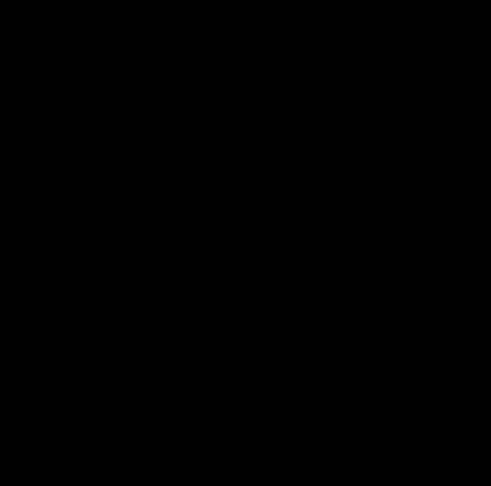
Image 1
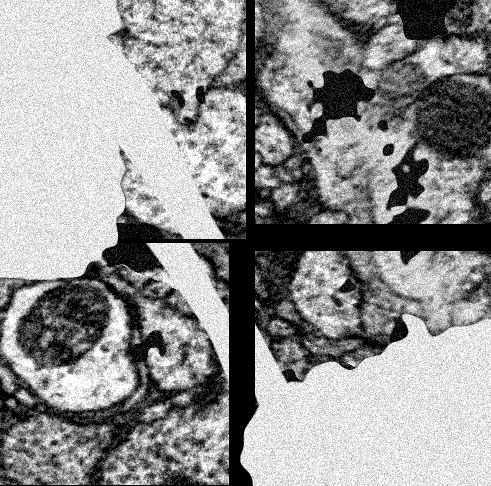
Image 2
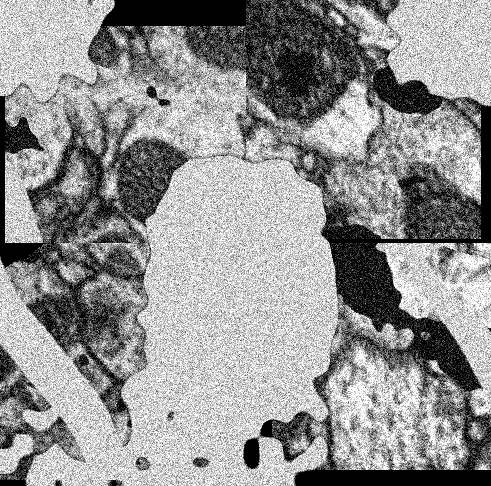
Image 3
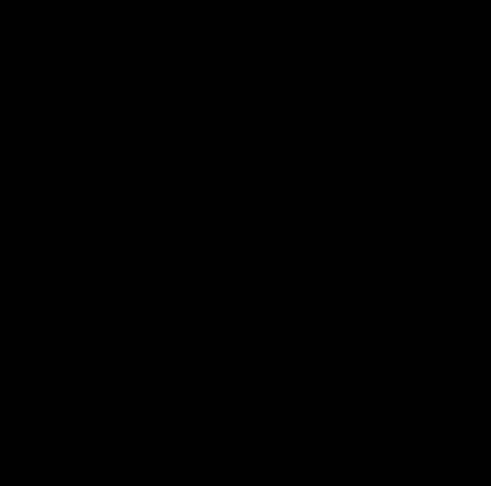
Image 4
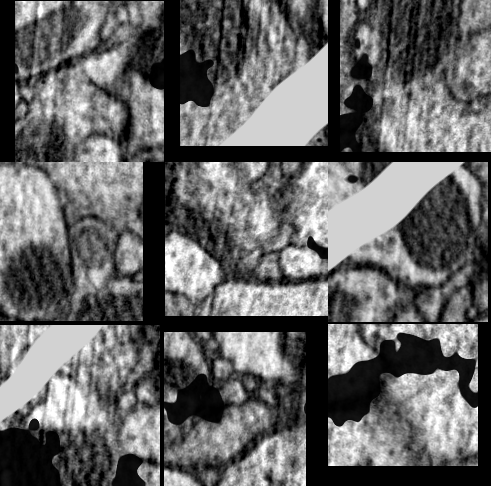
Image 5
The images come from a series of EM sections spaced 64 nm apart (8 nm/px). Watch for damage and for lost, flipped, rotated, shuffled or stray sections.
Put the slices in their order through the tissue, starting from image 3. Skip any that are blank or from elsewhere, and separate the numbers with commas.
3, 5, 2

